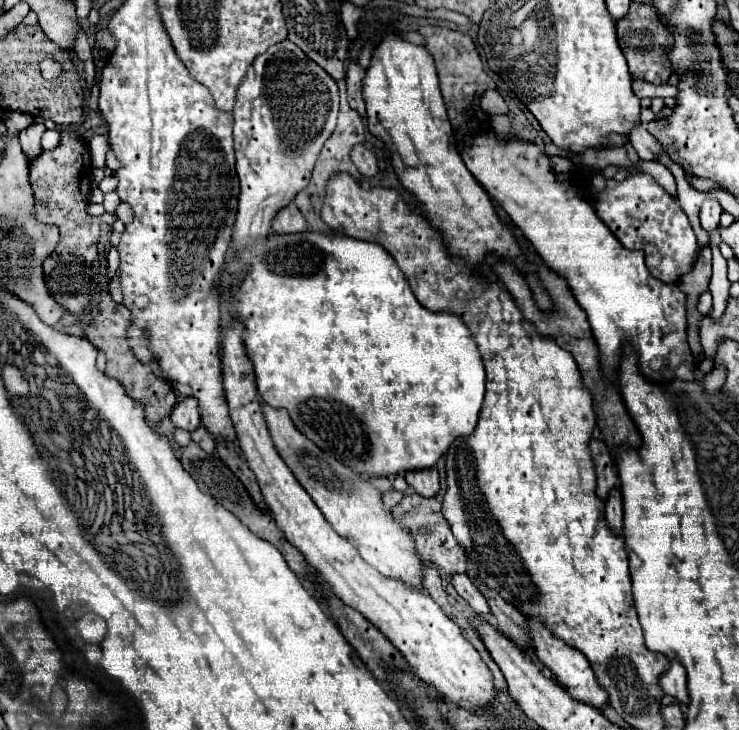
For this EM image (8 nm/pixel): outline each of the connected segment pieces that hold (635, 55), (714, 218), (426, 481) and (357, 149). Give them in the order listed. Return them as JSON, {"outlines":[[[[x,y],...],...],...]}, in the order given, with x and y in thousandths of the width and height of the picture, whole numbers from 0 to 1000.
{"outlines":[[[[855,4],[850,18],[834,32],[836,40],[836,59],[839,67],[850,84],[853,92],[853,103],[858,108],[874,108],[880,114],[901,114],[909,95],[907,95],[907,84],[901,78],[907,62],[909,62],[909,48],[904,48],[904,40],[893,32],[888,12],[882,7],[874,4]]],[[[955,273],[947,284],[947,308],[953,316],[963,316],[972,311],[974,305],[974,292],[977,292],[977,284],[969,273]]],[[[590,640],[585,642],[566,642],[566,645],[555,645],[552,651],[547,651],[552,664],[560,667],[563,675],[568,675],[571,681],[587,681],[595,670],[595,659],[593,659],[593,645]]],[[[479,199],[476,201],[476,223],[482,226],[482,232],[493,240],[493,242],[506,242],[512,237],[512,226],[509,226],[509,215],[501,204],[495,204],[493,199]]]]}

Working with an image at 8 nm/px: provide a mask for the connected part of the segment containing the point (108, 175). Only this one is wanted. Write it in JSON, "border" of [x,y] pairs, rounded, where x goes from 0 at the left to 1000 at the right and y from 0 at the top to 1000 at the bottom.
{"border":[[[142,230],[142,242],[134,251],[133,258],[139,264],[146,264],[154,262],[160,253],[160,242],[156,236],[152,233]]]}

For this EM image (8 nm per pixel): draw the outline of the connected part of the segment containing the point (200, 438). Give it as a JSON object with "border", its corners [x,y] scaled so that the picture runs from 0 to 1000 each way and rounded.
{"border":[[[271,582],[265,590],[260,590],[260,593],[257,593],[257,599],[260,599],[260,604],[263,604],[263,607],[268,607],[279,621],[287,621],[287,618],[292,615],[290,601],[287,601],[287,596],[281,596],[281,593],[279,593],[276,582]]]}

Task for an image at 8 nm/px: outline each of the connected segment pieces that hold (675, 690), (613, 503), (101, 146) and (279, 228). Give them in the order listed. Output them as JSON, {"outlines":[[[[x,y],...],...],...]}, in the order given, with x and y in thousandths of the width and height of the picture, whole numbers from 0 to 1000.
{"outlines":[[[[909,905],[907,916],[893,927],[893,941],[901,952],[915,955],[920,963],[934,963],[934,952],[928,944],[928,916],[917,905]]],[[[831,667],[831,670],[825,670],[823,684],[820,684],[820,714],[834,730],[842,730],[842,705],[844,705],[842,703],[842,678],[839,678],[839,670]]],[[[130,185],[120,193],[122,218],[126,229],[145,229],[143,210],[147,204],[146,193],[138,185]]],[[[392,278],[373,292],[373,297],[368,303],[368,314],[373,319],[403,319],[403,316],[414,314],[414,303],[411,303],[411,295],[406,292],[406,286],[401,286],[401,281]]]]}

